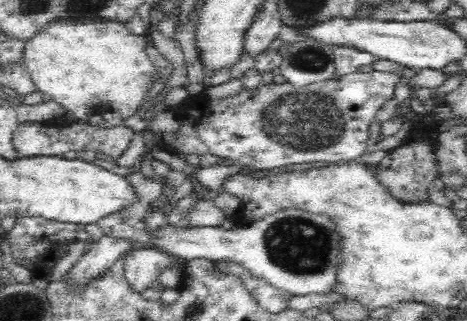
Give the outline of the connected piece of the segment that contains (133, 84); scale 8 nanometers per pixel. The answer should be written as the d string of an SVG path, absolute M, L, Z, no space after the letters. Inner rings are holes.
M62 19L35 34L26 44L22 63L31 76L37 90L48 94L51 100L77 120L97 129L109 129L122 125L130 116L137 114L142 102L148 103L148 89L155 82L154 66L146 54L150 42L147 36L132 34L125 23L112 21L80 21Z

